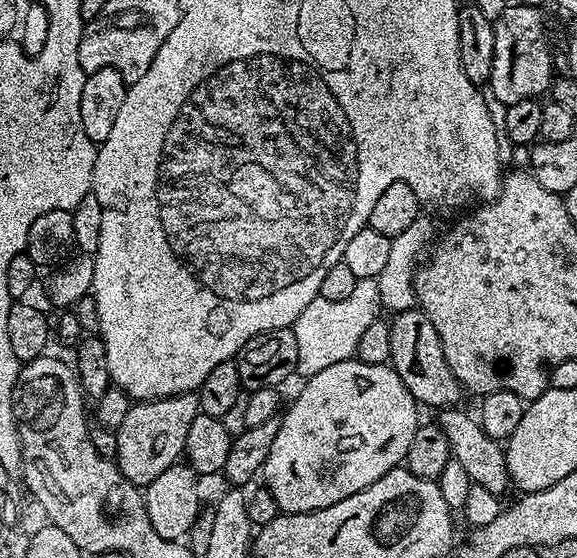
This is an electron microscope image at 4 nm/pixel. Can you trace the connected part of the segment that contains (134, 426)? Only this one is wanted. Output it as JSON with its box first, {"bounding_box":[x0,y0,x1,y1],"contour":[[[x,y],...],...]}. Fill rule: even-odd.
{"bounding_box":[115,393,198,488],"contour":[[[193,393],[134,402],[127,417],[123,417],[123,425],[119,425],[115,432],[115,462],[121,470],[121,475],[127,477],[127,481],[131,481],[135,486],[147,488],[164,470],[184,456],[187,432],[191,429],[191,421],[195,421],[198,413],[198,396]]]}

